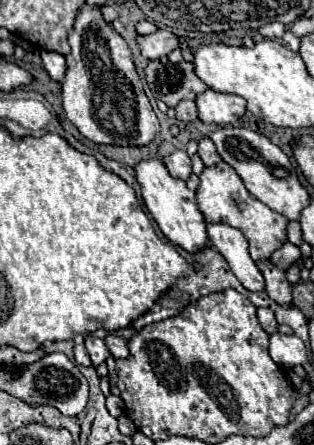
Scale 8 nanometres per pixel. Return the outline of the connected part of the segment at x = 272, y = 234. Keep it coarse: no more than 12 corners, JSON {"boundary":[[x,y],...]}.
{"boundary":[[231,165],[199,175],[197,205],[249,241],[255,263],[283,245],[287,219],[255,199]]}

